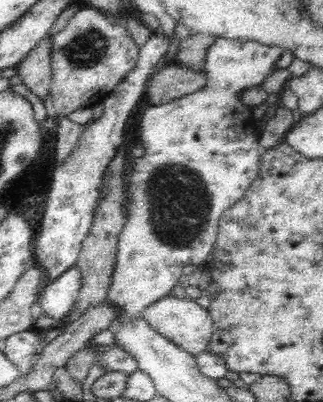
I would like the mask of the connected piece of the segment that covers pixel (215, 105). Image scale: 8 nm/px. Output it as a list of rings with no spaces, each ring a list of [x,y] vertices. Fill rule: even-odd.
[[[223,37],[216,39],[211,47],[207,50],[205,56],[204,74],[207,78],[205,87],[201,87],[199,91],[193,91],[185,97],[173,99],[169,103],[157,104],[156,106],[146,105],[144,113],[139,121],[140,138],[142,145],[145,148],[145,153],[140,158],[131,158],[127,171],[127,193],[128,201],[126,203],[126,222],[122,227],[119,235],[119,242],[117,247],[116,263],[114,264],[114,273],[112,276],[112,283],[108,290],[107,300],[110,305],[118,307],[117,323],[121,325],[123,321],[129,319],[139,319],[144,315],[145,307],[155,303],[162,297],[169,296],[173,287],[178,285],[178,280],[184,275],[183,268],[187,265],[195,265],[202,267],[208,257],[213,251],[215,241],[217,241],[217,231],[219,221],[223,211],[229,210],[234,203],[240,201],[244,195],[245,190],[257,179],[260,165],[261,165],[261,150],[259,143],[260,130],[258,129],[257,121],[252,117],[252,108],[245,105],[240,99],[240,93],[247,88],[259,86],[265,81],[265,78],[274,71],[274,65],[280,55],[285,52],[282,47],[269,47],[264,43],[257,43],[256,41],[243,41],[242,39],[225,39]]]

